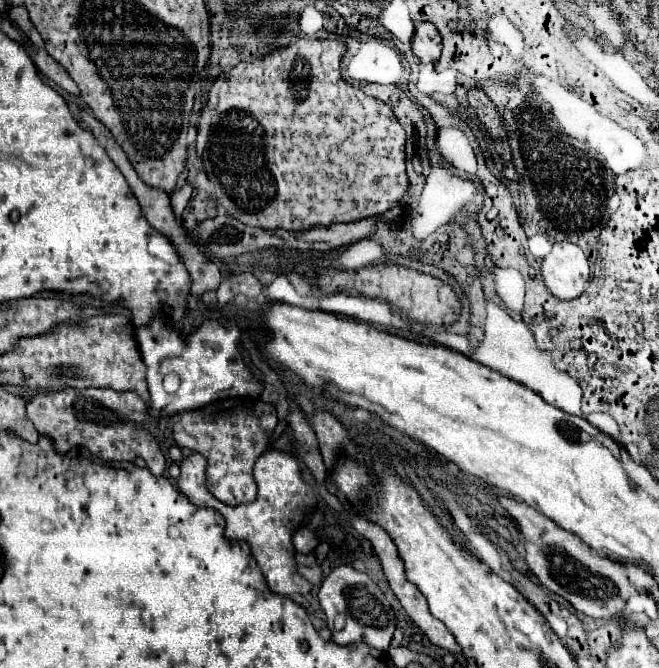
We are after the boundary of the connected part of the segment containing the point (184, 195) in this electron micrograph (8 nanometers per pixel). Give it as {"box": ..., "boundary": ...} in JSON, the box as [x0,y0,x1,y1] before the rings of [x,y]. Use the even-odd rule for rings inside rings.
{"box":[171,185,191,219],"boundary":[[[183,185],[171,193],[171,205],[173,205],[173,213],[177,219],[181,219],[181,213],[187,207],[189,199],[191,199],[191,187],[189,185]]]}

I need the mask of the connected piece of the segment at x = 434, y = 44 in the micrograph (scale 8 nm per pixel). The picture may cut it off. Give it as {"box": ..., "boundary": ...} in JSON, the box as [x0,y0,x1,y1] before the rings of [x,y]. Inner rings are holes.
{"box":[411,23,441,63],"boundary":[[[419,23],[415,29],[411,49],[419,57],[421,63],[435,63],[441,55],[439,31],[431,23]]]}

